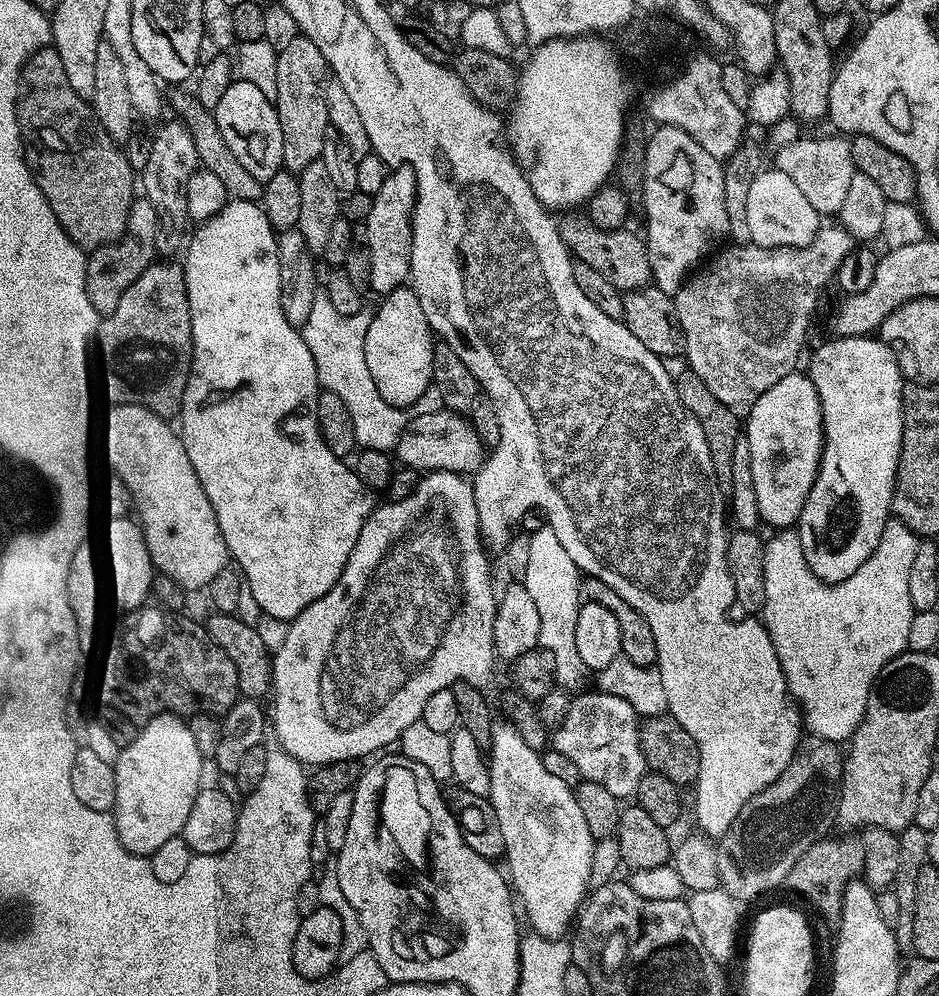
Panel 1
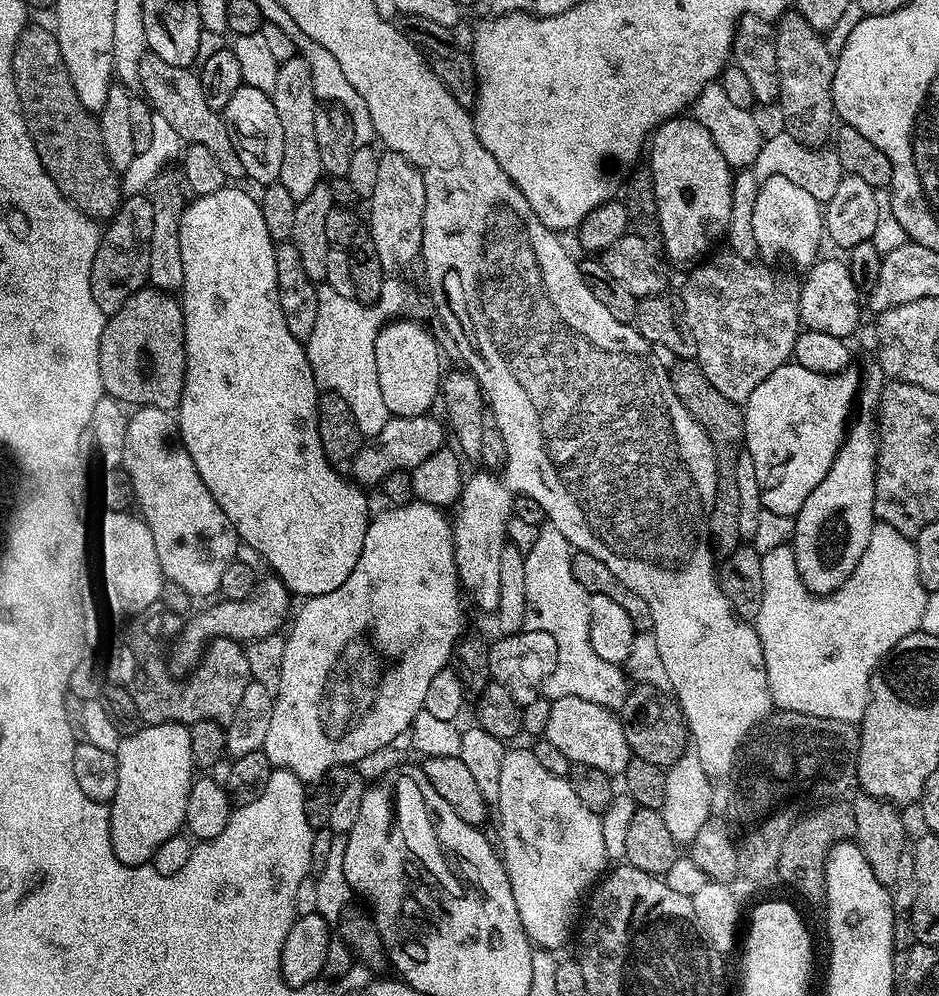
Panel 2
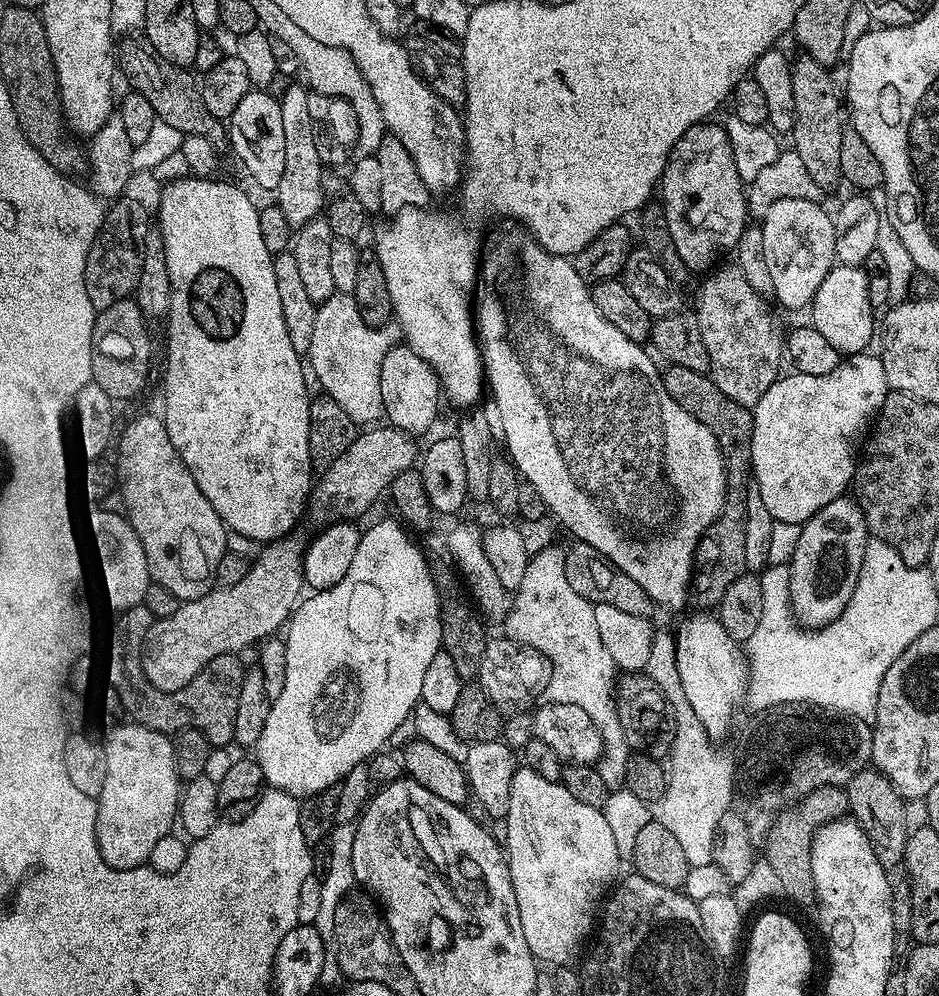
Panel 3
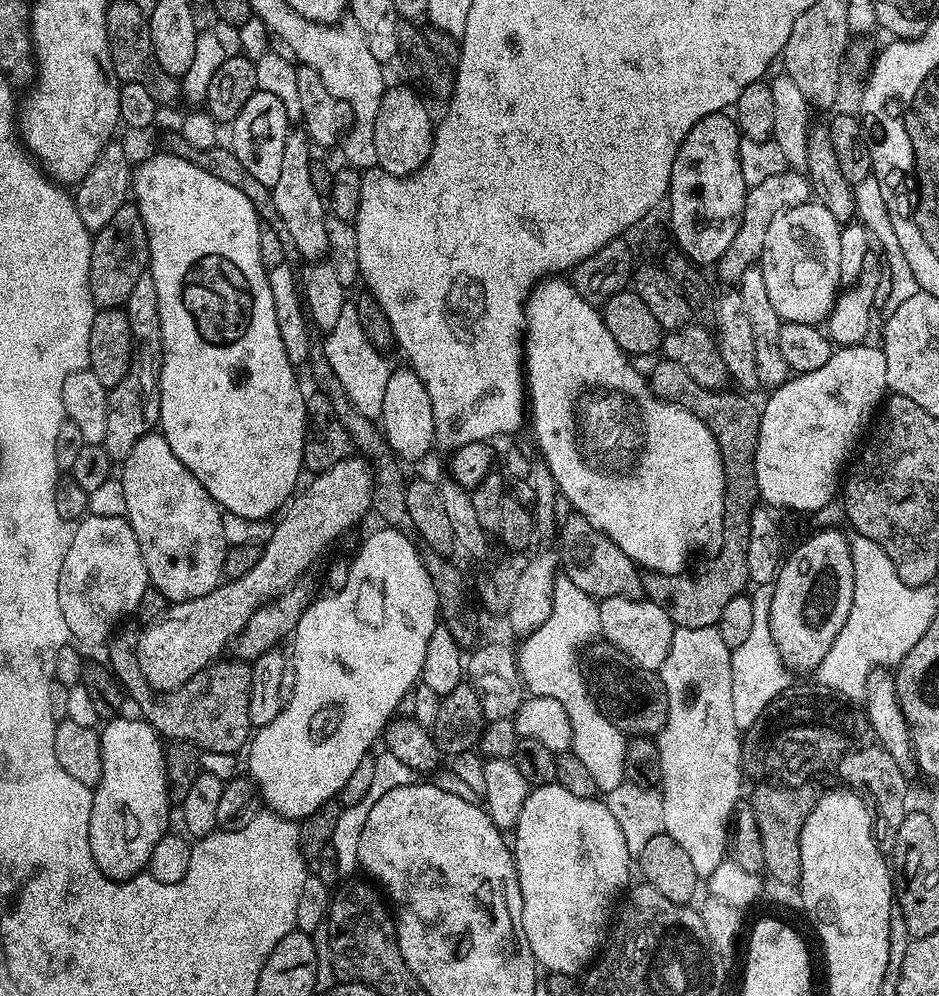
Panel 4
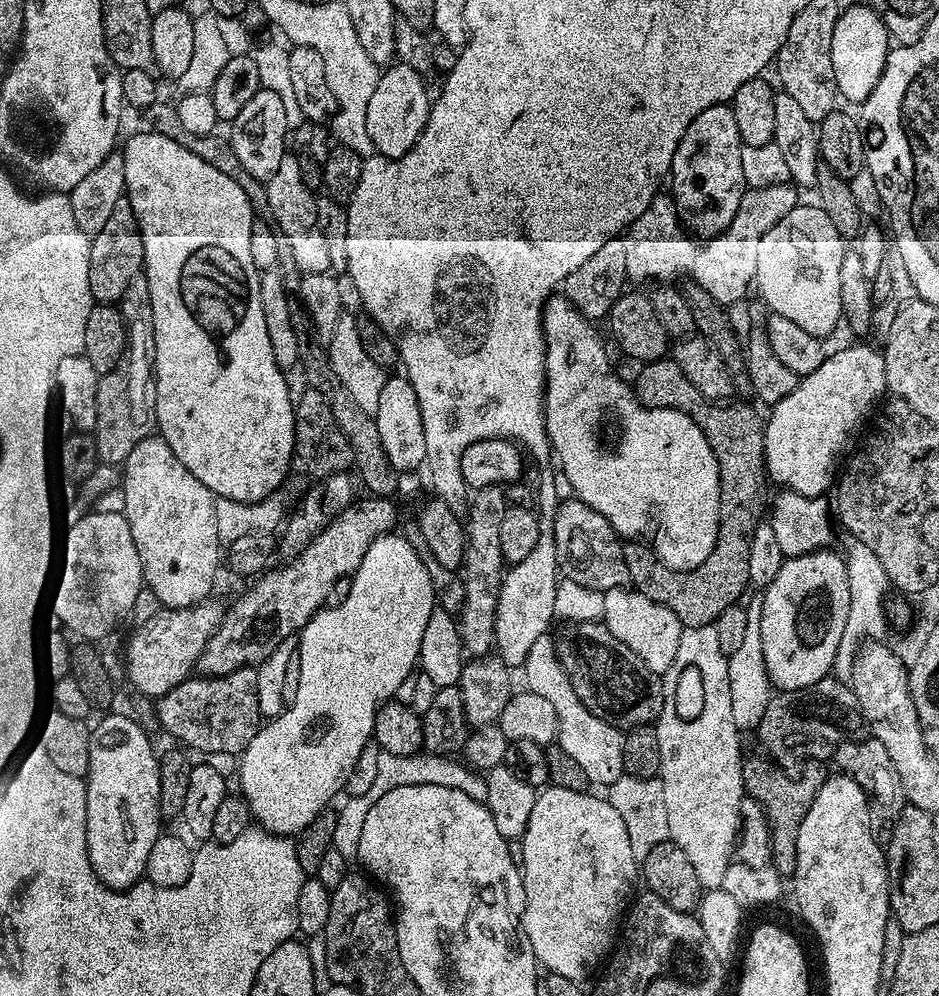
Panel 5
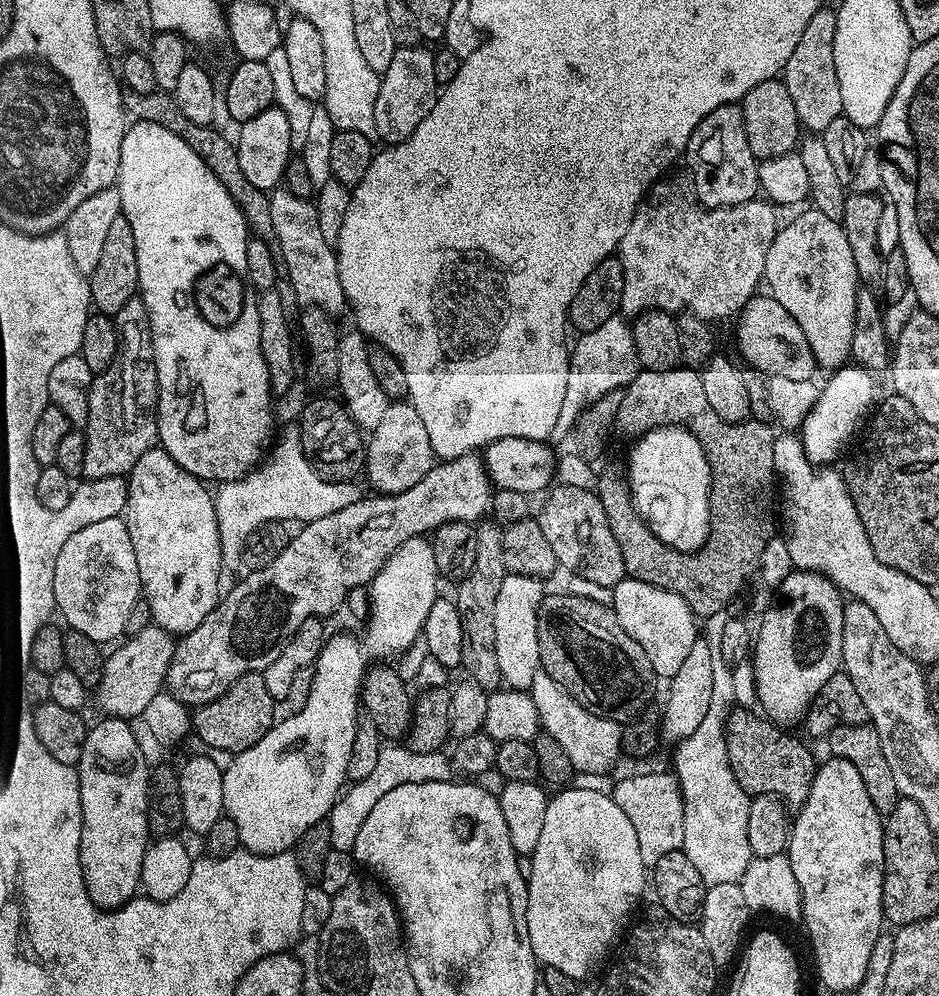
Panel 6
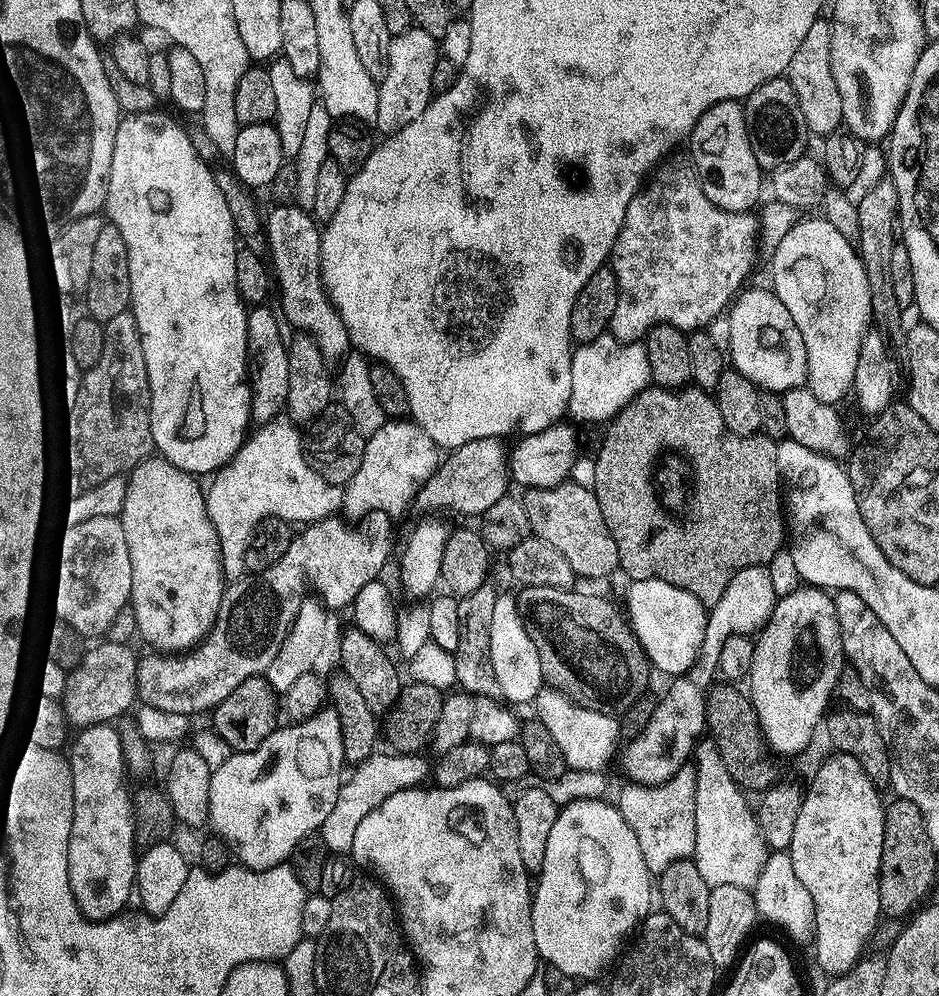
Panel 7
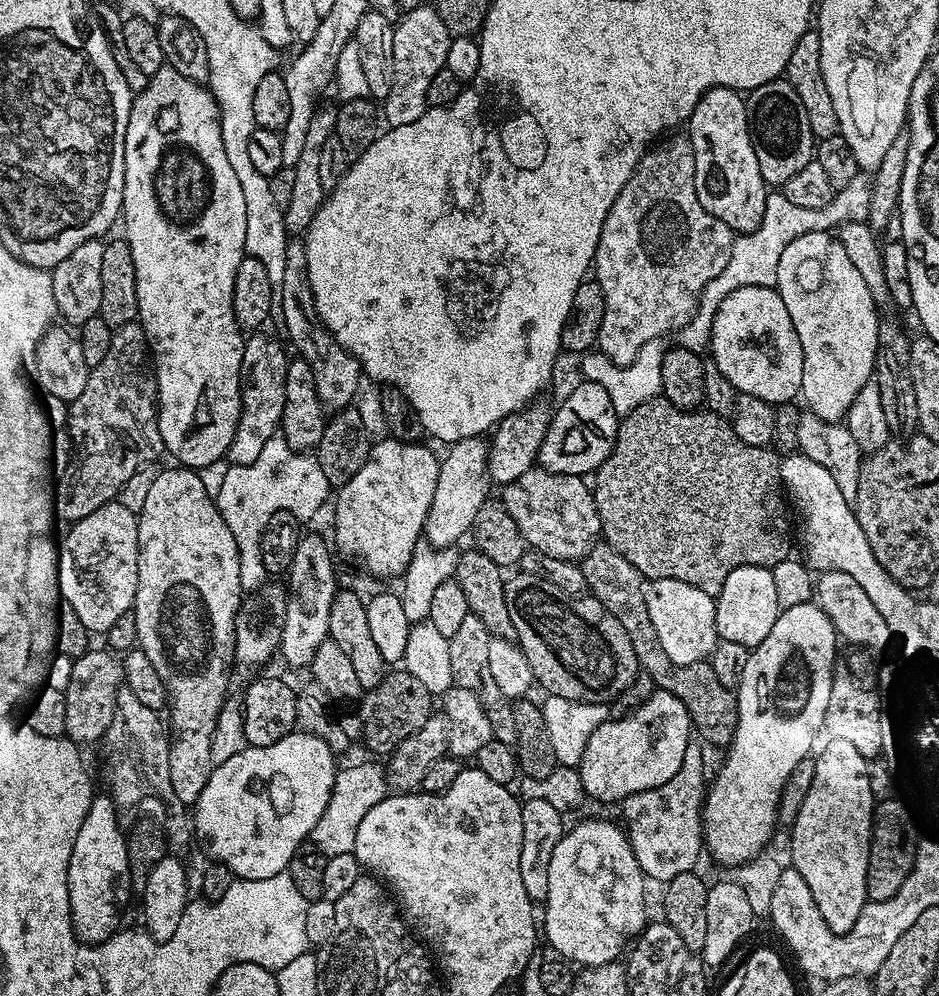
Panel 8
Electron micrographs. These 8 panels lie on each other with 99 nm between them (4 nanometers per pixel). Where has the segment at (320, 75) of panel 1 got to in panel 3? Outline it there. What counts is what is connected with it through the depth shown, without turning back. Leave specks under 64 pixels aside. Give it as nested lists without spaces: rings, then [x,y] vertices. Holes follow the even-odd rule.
[[[292,84],[285,90],[284,96],[279,97],[282,110],[282,130],[286,133],[286,170],[282,170],[282,182],[278,189],[278,206],[282,214],[286,214],[286,222],[293,226],[309,224],[311,220],[321,215],[326,204],[322,190],[322,174],[325,165],[318,158],[316,145],[316,125],[310,118],[309,89],[300,84]]]

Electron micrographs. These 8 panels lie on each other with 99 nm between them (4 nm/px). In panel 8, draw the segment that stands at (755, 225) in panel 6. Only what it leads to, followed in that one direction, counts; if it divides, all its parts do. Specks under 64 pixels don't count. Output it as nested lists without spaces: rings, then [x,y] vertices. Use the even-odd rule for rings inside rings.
[[[684,134],[672,136],[669,140],[663,140],[661,139],[659,143],[644,153],[644,157],[636,164],[634,174],[626,182],[626,186],[622,186],[622,194],[618,194],[618,198],[604,223],[594,261],[594,280],[600,284],[605,298],[605,313],[602,317],[598,351],[606,354],[606,358],[610,358],[610,362],[614,362],[623,368],[630,362],[634,362],[634,358],[638,358],[638,350],[642,350],[642,346],[646,346],[646,342],[667,337],[667,332],[673,331],[672,333],[675,333],[677,330],[686,327],[700,304],[700,296],[706,290],[706,286],[711,280],[718,278],[718,274],[722,274],[723,268],[726,267],[726,262],[730,262],[730,250],[732,249],[734,233],[730,226],[726,226],[726,222],[714,218],[714,214],[710,214],[706,210],[706,206],[702,206],[702,202],[698,202],[694,146],[691,140]]]

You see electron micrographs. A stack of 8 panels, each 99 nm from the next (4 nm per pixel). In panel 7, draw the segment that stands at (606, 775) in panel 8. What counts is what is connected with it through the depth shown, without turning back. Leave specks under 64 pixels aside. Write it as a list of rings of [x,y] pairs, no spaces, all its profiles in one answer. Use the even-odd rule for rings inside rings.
[[[675,677],[671,684],[673,686],[667,690],[664,698],[662,696],[657,701],[656,708],[643,730],[634,739],[629,739],[624,744],[626,746],[622,754],[619,753],[618,759],[620,758],[620,764],[628,776],[626,778],[631,783],[660,785],[662,782],[668,781],[689,759],[697,740],[705,731],[706,725],[700,721],[700,692],[696,692],[694,682],[691,678]]]

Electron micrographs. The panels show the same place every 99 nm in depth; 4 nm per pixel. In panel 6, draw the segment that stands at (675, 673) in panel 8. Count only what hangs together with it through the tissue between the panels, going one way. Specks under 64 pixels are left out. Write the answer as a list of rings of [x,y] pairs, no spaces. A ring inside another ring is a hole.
[[[733,707],[728,713],[724,727],[726,754],[730,758],[730,770],[734,770],[734,778],[738,778],[742,790],[749,797],[766,795],[779,798],[788,806],[804,804],[814,782],[818,760],[812,757],[811,750],[802,741],[787,736],[783,727],[777,726],[759,711],[747,712],[740,707]]]

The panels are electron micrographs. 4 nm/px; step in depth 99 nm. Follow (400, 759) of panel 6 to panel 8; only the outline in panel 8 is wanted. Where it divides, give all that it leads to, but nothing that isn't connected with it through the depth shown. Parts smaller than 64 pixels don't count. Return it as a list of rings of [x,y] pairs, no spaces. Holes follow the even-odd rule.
[[[352,764],[349,768],[341,767],[336,774],[336,785],[332,787],[332,797],[322,814],[318,818],[318,826],[314,826],[310,840],[318,846],[324,856],[346,854],[354,852],[354,838],[358,838],[358,826],[378,802],[382,802],[389,795],[386,768],[380,764]]]

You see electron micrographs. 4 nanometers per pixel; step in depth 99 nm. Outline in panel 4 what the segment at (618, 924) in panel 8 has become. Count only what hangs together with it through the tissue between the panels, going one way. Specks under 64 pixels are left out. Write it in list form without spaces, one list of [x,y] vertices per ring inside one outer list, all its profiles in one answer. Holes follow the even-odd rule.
[[[558,783],[532,788],[514,829],[516,873],[522,890],[522,926],[537,965],[548,972],[576,976],[597,959],[610,928],[610,913],[629,883],[626,838],[622,838],[622,829],[614,822],[608,804],[601,800],[578,798],[570,790],[562,790]]]

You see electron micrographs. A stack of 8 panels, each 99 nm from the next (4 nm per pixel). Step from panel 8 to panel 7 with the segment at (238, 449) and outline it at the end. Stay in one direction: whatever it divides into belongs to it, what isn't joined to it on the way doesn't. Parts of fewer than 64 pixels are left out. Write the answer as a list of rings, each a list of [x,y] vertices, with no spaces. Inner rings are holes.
[[[256,306],[248,313],[248,366],[252,393],[252,420],[260,426],[285,411],[290,386],[286,335],[284,336],[283,330],[280,329],[281,317],[273,312],[268,306]]]

